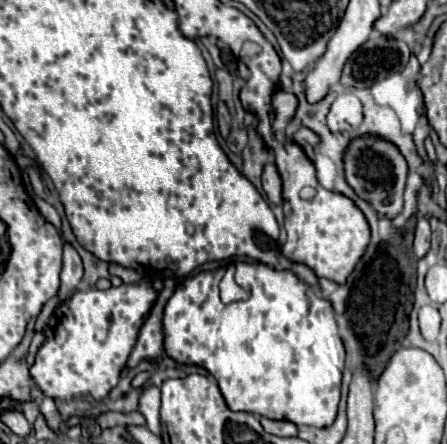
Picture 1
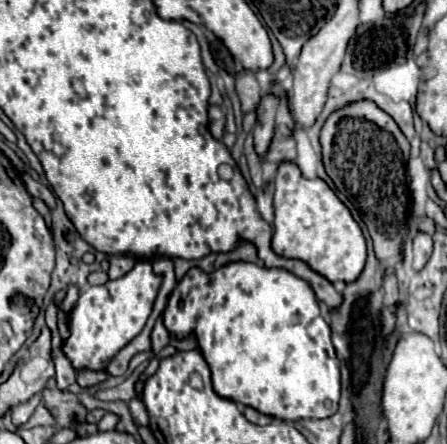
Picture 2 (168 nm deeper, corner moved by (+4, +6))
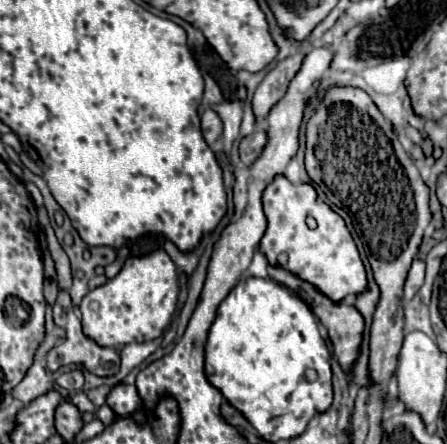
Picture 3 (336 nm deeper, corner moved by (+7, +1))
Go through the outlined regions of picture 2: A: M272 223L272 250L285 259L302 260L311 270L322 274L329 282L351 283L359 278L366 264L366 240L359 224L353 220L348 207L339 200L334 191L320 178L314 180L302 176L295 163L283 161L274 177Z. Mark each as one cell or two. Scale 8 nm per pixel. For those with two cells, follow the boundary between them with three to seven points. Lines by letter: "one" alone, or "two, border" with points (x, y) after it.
A: one

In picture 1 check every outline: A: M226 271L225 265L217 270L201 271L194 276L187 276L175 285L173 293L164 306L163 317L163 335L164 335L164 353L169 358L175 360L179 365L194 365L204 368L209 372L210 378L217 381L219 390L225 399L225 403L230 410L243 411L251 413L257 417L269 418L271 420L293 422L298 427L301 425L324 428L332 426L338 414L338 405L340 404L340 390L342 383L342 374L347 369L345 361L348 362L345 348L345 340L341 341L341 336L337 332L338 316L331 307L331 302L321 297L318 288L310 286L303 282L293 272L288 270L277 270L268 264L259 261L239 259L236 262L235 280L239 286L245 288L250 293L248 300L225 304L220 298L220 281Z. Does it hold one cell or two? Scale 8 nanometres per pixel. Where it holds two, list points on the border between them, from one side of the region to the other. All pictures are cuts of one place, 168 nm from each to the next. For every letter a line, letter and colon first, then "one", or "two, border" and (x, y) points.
A: one

